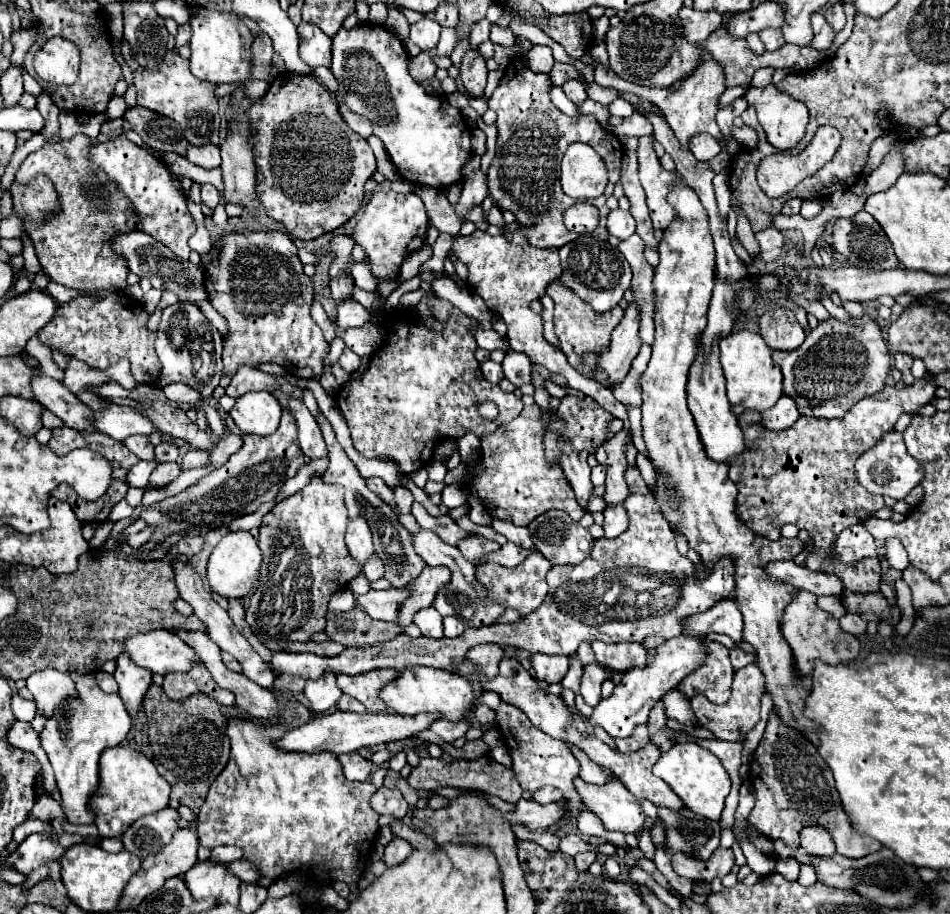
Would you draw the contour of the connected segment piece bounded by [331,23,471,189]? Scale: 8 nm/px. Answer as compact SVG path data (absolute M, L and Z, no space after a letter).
M361 23L353 29L339 29L333 37L331 71L353 113L373 123L373 135L383 143L399 175L427 187L447 187L471 155L471 131L459 109L449 105L445 95L433 97L409 75L407 51L399 37L377 23Z

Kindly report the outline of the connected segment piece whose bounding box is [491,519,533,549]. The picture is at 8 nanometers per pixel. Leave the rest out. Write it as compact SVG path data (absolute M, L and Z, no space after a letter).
M493 519L491 527L501 533L503 537L507 537L507 541L515 543L517 547L523 547L523 549L531 549L533 543L531 543L531 535L529 535L529 529L527 527L517 527L513 523L503 523L499 519Z

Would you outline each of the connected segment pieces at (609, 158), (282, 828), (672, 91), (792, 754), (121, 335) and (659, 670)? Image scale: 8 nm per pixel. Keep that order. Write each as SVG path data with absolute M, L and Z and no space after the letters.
M519 59L505 71L501 85L487 101L489 109L497 113L497 151L489 165L489 193L501 209L515 213L521 223L519 231L527 235L529 243L539 249L559 249L575 239L563 225L563 211L573 205L559 183L559 167L567 147L575 141L597 147L605 159L609 173L621 171L623 143L619 137L603 129L595 117L567 117L549 99L551 81L545 73L533 73Z
M289 701L273 725L257 725L239 717L227 721L231 757L199 809L201 845L243 847L245 857L259 867L263 877L307 873L319 881L319 872L325 872L327 881L357 885L379 831L379 815L369 807L375 787L369 781L347 781L335 753L303 755L281 751L275 745L287 731L309 719L311 713L305 705Z
M703 53L703 55L701 55L701 61L699 61L697 69L695 69L691 75L687 75L685 79L675 81L675 83L673 83L671 87L667 87L667 89L655 89L655 87L643 87L643 85L627 83L627 81L623 81L623 79L619 79L613 71L605 71L601 65L595 69L595 83L599 83L599 85L607 85L607 87L613 87L613 89L617 89L619 93L629 91L629 93L639 95L641 99L647 99L647 101L655 103L655 105L665 113L665 119L667 119L669 127L673 129L673 133L675 133L675 137L679 139L679 143L681 143L681 147L683 147L683 149L687 149L687 147L689 147L689 139L691 139L693 135L697 135L697 133L709 133L709 135L716 138L723 138L723 150L726 150L726 141L721 131L719 131L717 123L715 123L715 115L717 115L719 109L719 107L717 107L717 105L719 105L719 97L721 97L721 93L727 89L727 85L725 85L723 67L721 67L721 65L719 65L719 61L715 61L709 53Z
M771 711L767 729L753 753L751 761L751 785L755 789L755 807L749 813L749 823L769 839L781 839L791 847L799 845L799 831L807 825L823 825L829 829L837 853L845 857L863 857L881 849L881 843L859 835L853 829L851 817L841 805L841 797L835 789L831 769L821 759L819 751L811 741L797 729L785 725L781 717Z
M85 291L79 293L73 301L61 305L55 311L55 319L39 331L39 339L49 345L61 349L63 355L85 361L89 367L107 369L119 359L127 357L131 361L131 373L139 383L153 385L161 373L161 363L155 353L155 333L147 329L149 313L137 299L127 297L121 291Z
M683 635L667 639L663 645L657 647L657 655L651 665L643 669L631 669L623 675L623 681L615 687L613 695L609 699L603 699L595 707L593 715L589 717L589 723L593 727L605 729L613 739L629 737L639 723L647 723L647 715L653 703L659 701L659 697L665 695L669 689L677 687L677 683L683 677L687 677L695 667L699 667L699 663L703 663L705 659L703 639L705 637L683 637Z

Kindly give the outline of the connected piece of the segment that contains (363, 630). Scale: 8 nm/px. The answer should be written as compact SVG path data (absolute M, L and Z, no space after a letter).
M359 605L347 613L327 613L325 633L329 641L335 641L343 647L375 647L387 643L403 633L399 623L375 621Z

